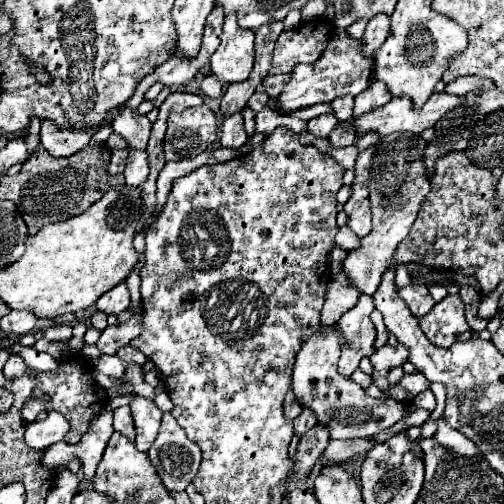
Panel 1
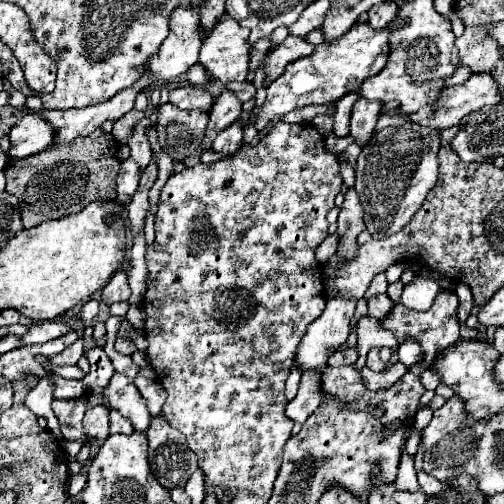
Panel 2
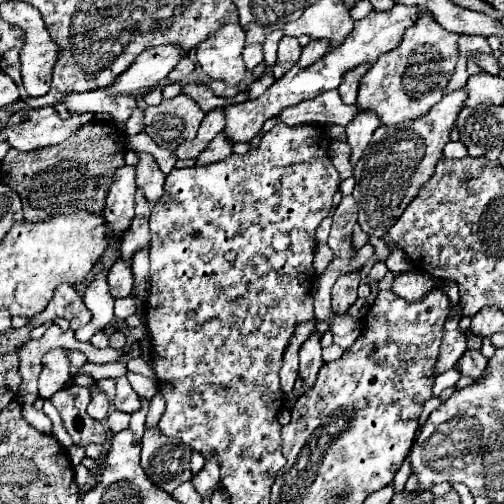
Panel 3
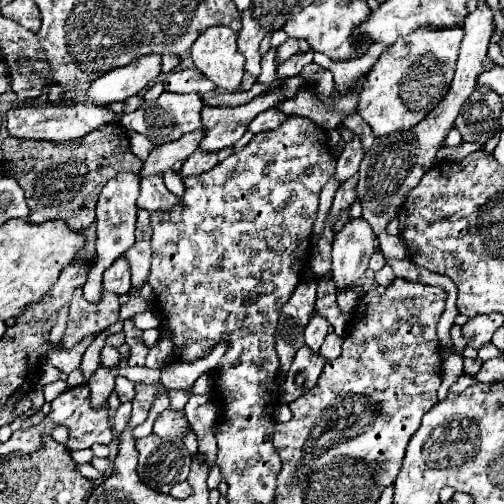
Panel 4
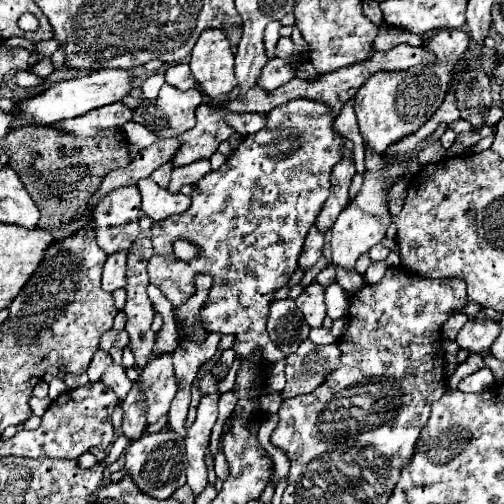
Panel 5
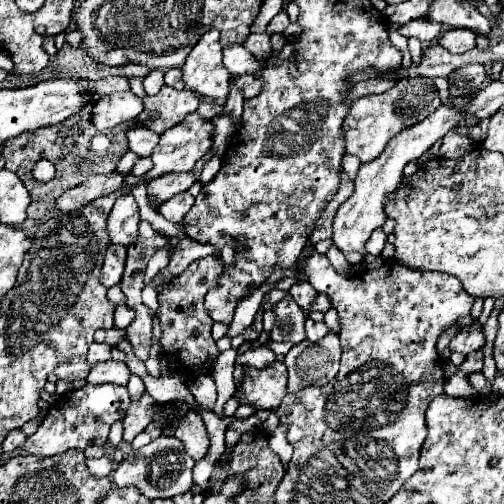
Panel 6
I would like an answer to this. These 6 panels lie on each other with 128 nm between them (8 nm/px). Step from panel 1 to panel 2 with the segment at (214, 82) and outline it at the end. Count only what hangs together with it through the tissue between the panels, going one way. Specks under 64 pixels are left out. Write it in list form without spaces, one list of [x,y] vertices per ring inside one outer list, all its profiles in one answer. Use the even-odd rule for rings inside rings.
[[[200,64],[192,66],[192,68],[186,72],[186,76],[188,76],[188,80],[190,80],[194,86],[208,86],[208,84],[210,84],[210,78],[208,78],[206,70],[204,70]]]

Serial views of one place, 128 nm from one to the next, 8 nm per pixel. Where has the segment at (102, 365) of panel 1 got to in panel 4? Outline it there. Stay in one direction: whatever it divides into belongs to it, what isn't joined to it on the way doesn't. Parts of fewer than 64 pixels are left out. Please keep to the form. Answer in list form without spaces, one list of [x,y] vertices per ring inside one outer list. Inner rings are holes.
[[[122,376],[116,378],[116,392],[120,396],[120,402],[132,402],[134,400],[134,384]]]

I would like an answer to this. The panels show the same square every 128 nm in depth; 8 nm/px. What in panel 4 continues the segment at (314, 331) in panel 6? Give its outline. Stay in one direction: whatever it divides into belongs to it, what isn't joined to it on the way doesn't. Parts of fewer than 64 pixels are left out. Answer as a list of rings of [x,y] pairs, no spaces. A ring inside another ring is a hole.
[[[330,332],[328,336],[326,336],[326,340],[324,340],[324,344],[322,344],[322,348],[320,348],[320,354],[326,358],[326,360],[332,360],[332,358],[338,358],[340,356],[340,346],[342,346],[342,340],[334,334],[334,332]]]

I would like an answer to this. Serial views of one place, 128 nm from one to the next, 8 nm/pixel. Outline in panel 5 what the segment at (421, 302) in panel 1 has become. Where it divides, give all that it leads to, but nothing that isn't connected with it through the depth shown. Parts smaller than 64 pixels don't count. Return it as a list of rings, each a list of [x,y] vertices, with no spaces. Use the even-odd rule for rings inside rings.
[[[374,262],[374,264],[370,264],[368,272],[364,274],[366,282],[368,282],[368,284],[376,284],[376,282],[380,282],[382,276],[384,276],[384,272],[386,272],[386,268],[388,268],[386,262]]]

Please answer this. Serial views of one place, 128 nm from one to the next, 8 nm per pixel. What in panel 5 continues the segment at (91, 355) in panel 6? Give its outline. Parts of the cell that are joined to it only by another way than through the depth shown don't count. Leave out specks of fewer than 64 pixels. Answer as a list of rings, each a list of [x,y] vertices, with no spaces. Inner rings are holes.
[[[98,350],[98,352],[94,354],[90,366],[88,366],[88,378],[90,378],[90,382],[102,380],[102,374],[106,372],[106,368],[108,368],[110,364],[112,364],[112,358],[108,356],[108,352]]]

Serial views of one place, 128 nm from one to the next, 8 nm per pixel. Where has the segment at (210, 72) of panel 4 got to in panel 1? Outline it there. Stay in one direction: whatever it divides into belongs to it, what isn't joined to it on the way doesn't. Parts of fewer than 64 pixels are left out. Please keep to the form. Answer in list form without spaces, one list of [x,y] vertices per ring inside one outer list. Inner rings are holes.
[[[228,14],[222,30],[222,44],[210,58],[212,74],[226,84],[242,82],[254,66],[254,32],[244,30],[236,22],[236,14]]]

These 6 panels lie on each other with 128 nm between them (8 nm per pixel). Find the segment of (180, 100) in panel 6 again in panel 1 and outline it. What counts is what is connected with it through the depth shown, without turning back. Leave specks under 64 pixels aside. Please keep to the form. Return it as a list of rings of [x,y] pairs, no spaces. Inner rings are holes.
[[[206,106],[188,108],[180,114],[172,112],[168,118],[168,132],[164,138],[166,160],[196,158],[218,140],[218,118]]]

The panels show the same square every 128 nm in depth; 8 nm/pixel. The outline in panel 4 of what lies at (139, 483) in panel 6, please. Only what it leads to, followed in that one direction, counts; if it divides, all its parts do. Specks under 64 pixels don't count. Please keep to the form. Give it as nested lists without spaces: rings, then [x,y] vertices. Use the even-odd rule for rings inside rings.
[[[156,434],[136,440],[140,452],[138,474],[142,482],[158,492],[168,494],[170,488],[190,474],[190,454],[180,438],[164,440]],[[90,463],[82,465],[78,464],[77,469],[85,478],[102,481],[106,479],[105,475],[102,472],[99,472],[97,469],[95,469]]]

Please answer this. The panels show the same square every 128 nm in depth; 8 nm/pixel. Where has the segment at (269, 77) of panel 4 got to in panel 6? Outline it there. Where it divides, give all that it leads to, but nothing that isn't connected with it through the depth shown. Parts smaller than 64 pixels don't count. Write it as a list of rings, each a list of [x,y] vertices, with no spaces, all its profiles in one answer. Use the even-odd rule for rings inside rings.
[[[280,12],[280,14],[276,14],[272,20],[270,20],[270,24],[266,26],[266,32],[272,36],[272,34],[282,34],[284,32],[284,28],[290,24],[290,20],[288,20],[288,16],[284,14],[284,12]]]

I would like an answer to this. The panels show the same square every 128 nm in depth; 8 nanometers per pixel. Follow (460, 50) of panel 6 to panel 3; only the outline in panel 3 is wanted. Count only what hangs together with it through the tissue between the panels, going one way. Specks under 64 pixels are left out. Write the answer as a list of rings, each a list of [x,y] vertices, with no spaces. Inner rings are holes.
[[[432,14],[420,18],[406,30],[402,42],[362,76],[358,108],[374,110],[382,124],[400,124],[426,114],[442,100],[444,88],[454,74],[458,60],[458,34],[444,30]]]

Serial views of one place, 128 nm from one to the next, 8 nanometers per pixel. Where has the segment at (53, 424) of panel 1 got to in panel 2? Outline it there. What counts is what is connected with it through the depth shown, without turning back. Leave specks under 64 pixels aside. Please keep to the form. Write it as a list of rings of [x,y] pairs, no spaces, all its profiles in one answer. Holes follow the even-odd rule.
[[[90,395],[88,398],[78,398],[78,400],[54,400],[52,408],[54,408],[54,414],[60,422],[62,436],[66,440],[86,442],[86,436],[84,436],[84,430],[82,430],[84,412],[88,410],[88,406],[94,407],[99,404],[107,404],[103,395]]]

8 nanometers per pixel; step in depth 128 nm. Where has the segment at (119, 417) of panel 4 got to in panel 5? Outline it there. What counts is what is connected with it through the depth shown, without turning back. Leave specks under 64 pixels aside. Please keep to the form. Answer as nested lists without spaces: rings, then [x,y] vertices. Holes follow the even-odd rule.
[[[134,384],[128,398],[120,404],[124,410],[122,434],[128,436],[130,440],[138,440],[146,428],[146,402],[140,400],[138,394],[140,394],[140,388],[138,388],[138,384]]]

